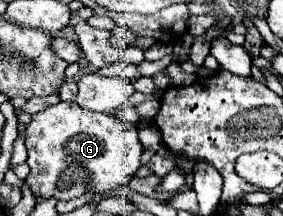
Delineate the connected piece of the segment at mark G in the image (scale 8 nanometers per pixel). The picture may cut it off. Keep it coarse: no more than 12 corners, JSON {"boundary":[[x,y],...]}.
{"boundary":[[59,101],[25,129],[35,197],[123,187],[137,127]]}

